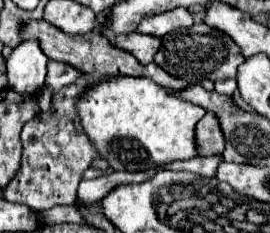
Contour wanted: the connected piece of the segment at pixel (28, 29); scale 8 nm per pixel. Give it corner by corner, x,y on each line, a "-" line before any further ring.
30,19
28,23
24,23
20,27
20,37
22,37
22,41
36,39
40,43
42,53
48,59
70,63
72,67
76,67
76,69
80,69
80,71
84,71
88,75
94,75
94,79
114,77
114,75
130,75
130,77
148,77
148,79
156,81
158,85
172,87
172,89
184,89
188,85
188,83
180,83
180,79
172,79
172,75
168,75
166,71
160,71
160,67
156,67
154,63
148,63
148,65
138,63
134,55
130,55
128,51
122,51
122,49
114,47
104,35
94,33
94,31
84,33
84,35
68,35
68,33
60,31
58,27
50,25
48,21
44,21
44,19
40,19
40,21

